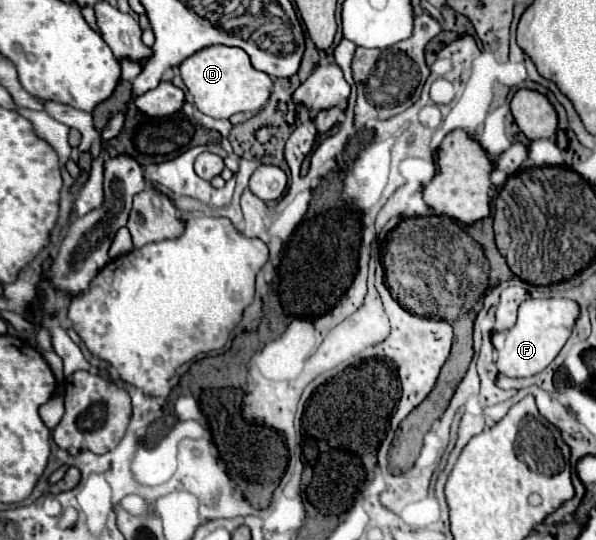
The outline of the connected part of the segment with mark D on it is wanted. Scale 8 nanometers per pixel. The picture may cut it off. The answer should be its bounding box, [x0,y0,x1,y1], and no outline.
[180,46,272,118]

